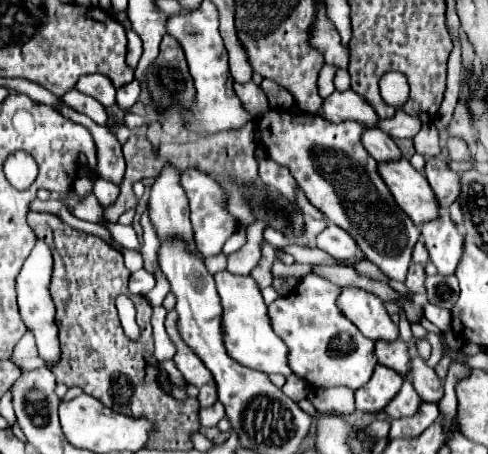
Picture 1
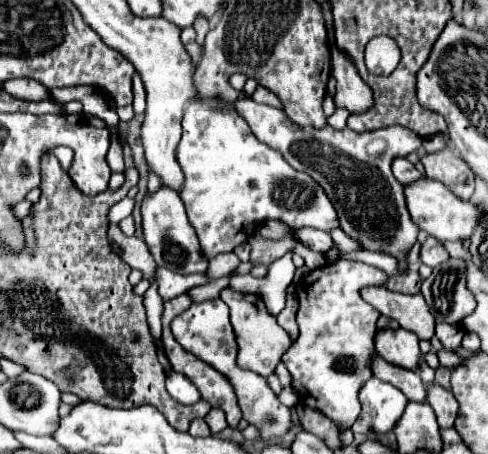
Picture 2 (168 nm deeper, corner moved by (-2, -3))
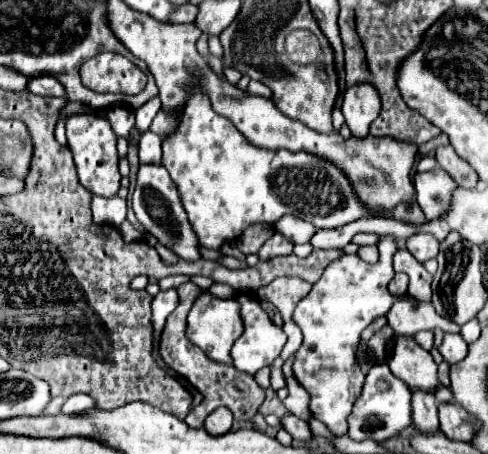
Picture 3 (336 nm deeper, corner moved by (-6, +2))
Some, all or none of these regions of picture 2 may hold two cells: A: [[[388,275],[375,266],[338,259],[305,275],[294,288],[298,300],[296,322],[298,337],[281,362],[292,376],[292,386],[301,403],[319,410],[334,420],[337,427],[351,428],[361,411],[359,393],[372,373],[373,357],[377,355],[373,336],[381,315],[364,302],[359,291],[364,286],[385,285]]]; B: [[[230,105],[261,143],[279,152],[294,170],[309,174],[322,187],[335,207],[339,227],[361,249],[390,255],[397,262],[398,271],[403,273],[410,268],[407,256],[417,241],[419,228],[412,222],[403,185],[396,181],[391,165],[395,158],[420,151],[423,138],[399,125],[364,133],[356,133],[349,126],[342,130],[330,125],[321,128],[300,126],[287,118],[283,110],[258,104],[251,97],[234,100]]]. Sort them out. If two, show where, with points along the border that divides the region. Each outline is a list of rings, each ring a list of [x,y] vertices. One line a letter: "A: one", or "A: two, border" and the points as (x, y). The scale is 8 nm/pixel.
A: one
B: one

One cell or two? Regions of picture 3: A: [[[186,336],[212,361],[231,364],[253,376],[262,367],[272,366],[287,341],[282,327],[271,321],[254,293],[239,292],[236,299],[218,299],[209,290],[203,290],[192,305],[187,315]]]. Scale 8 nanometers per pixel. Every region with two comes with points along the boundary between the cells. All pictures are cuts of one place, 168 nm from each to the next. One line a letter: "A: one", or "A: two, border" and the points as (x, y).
A: two, border (236, 297), (240, 306), (243, 331), (232, 343), (229, 350), (231, 363)

